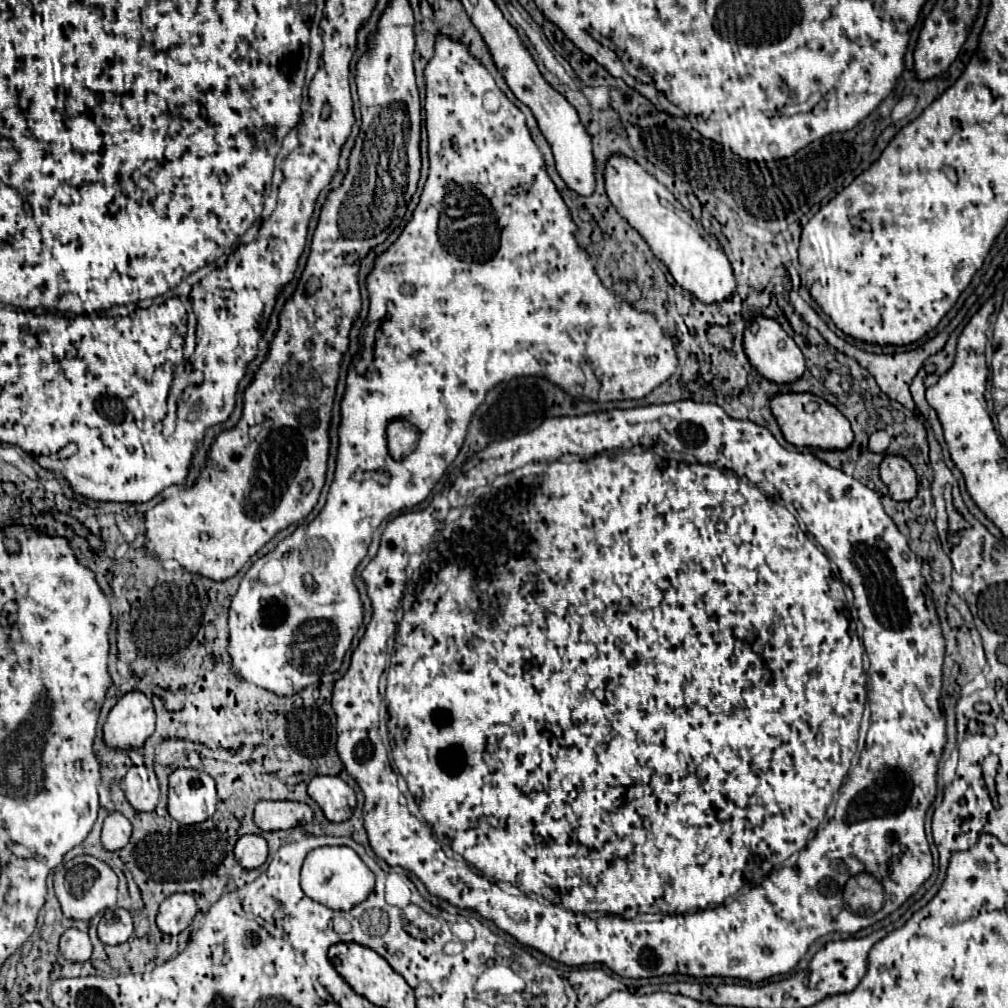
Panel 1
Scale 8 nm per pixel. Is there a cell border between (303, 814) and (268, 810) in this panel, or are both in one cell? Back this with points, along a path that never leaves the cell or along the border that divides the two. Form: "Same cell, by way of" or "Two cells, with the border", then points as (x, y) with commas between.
Same cell, by way of (295, 808)

